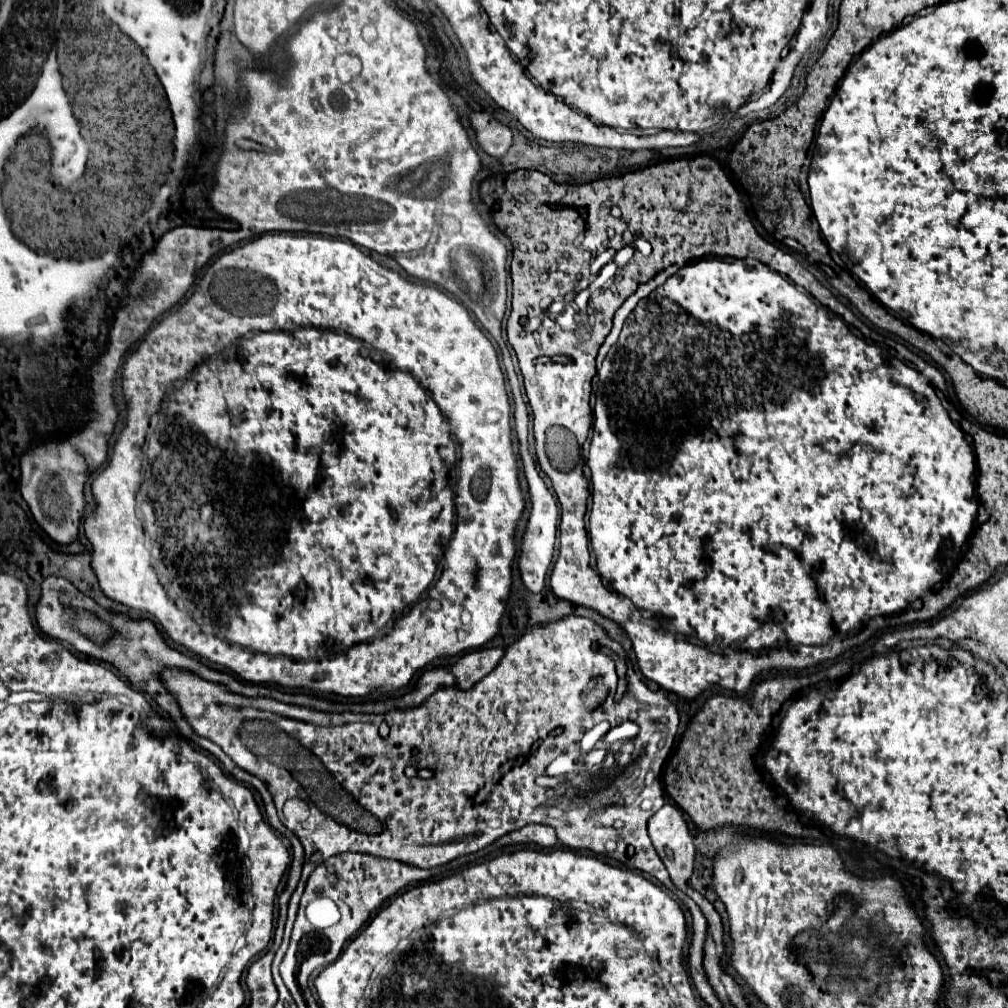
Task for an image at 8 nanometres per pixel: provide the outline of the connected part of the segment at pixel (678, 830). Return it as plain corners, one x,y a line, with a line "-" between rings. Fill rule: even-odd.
665,803
665,805
649,819
649,837
651,837
651,841
653,841
653,847
655,847
657,853
659,853
661,861
665,863
665,867
667,867
667,871
669,871
669,875
671,875
673,885
675,885
679,891
683,891
685,895
689,895
689,897
701,907
701,911
703,911
707,917
713,915
713,911
715,911
713,905
711,905
703,895
699,895
695,889
691,889
691,885
689,885
689,877
691,877
691,873
693,873
695,845
693,845
693,837
691,837
691,833
689,833
689,825
687,825
687,821
685,821
681,809
679,809
677,805
673,805
673,803

